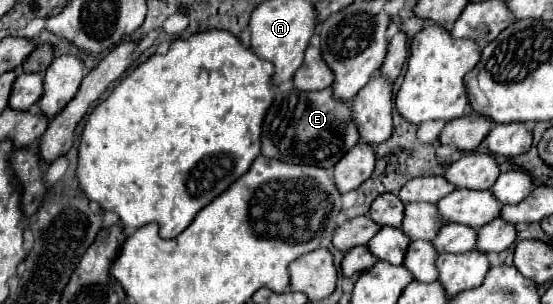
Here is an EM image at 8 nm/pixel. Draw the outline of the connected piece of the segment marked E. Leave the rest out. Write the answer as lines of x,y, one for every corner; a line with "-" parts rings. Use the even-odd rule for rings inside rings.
277,90
273,106
267,110
261,132
261,154
277,158
287,164
311,164
319,168
333,168
355,144
359,134
351,124
347,104
339,104
331,96
331,90
321,92
299,92
299,90

